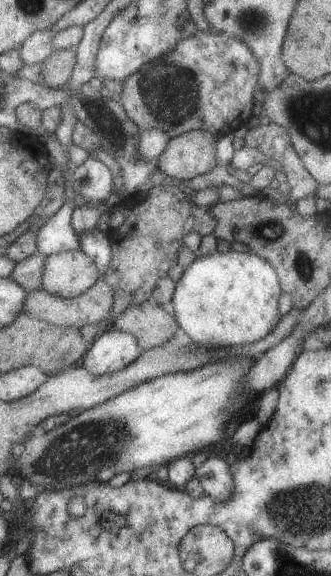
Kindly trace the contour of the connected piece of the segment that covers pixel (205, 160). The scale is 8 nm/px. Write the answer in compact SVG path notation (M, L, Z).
M205 130L182 133L181 136L171 138L167 151L159 159L162 171L171 176L174 182L191 179L215 166L215 137Z

